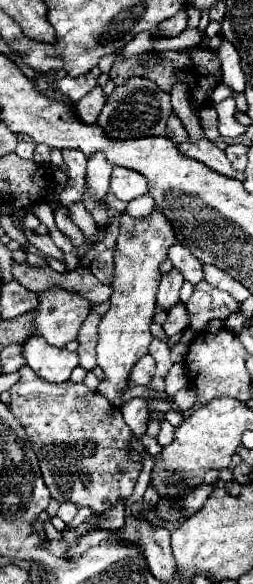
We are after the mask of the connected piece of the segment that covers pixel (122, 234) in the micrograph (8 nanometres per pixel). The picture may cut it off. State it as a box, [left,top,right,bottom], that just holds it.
[97,209,175,407]

